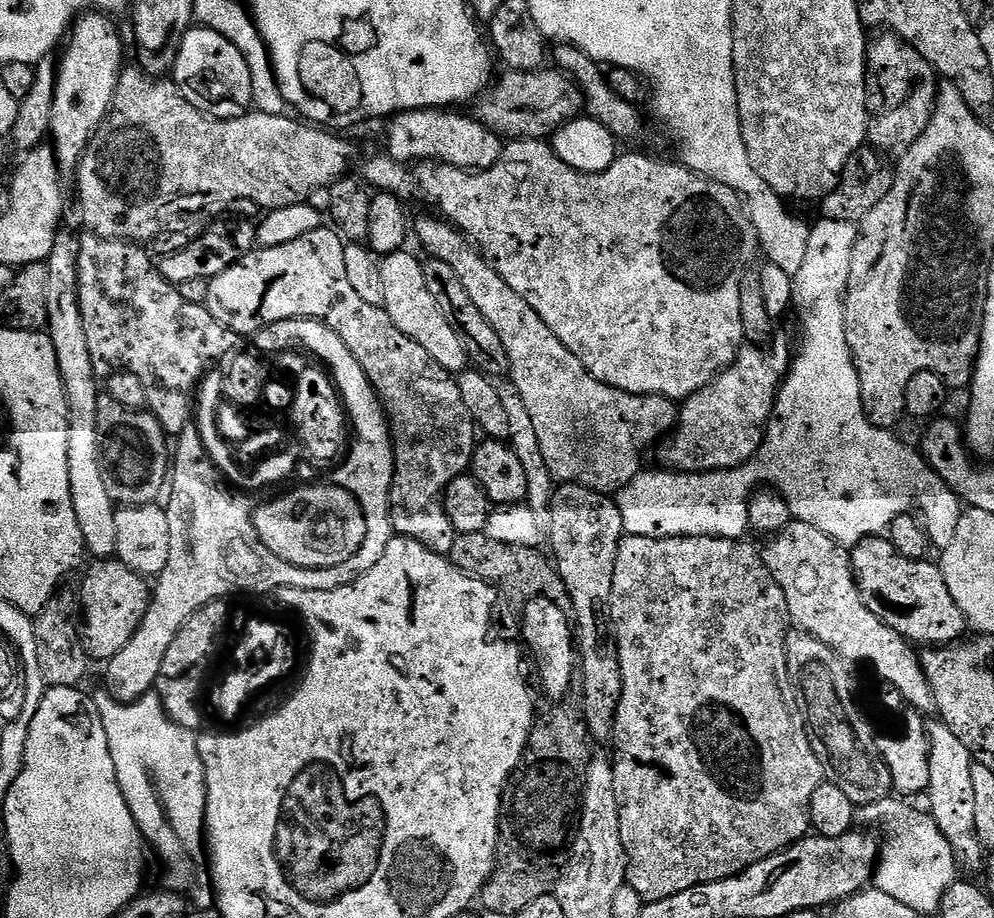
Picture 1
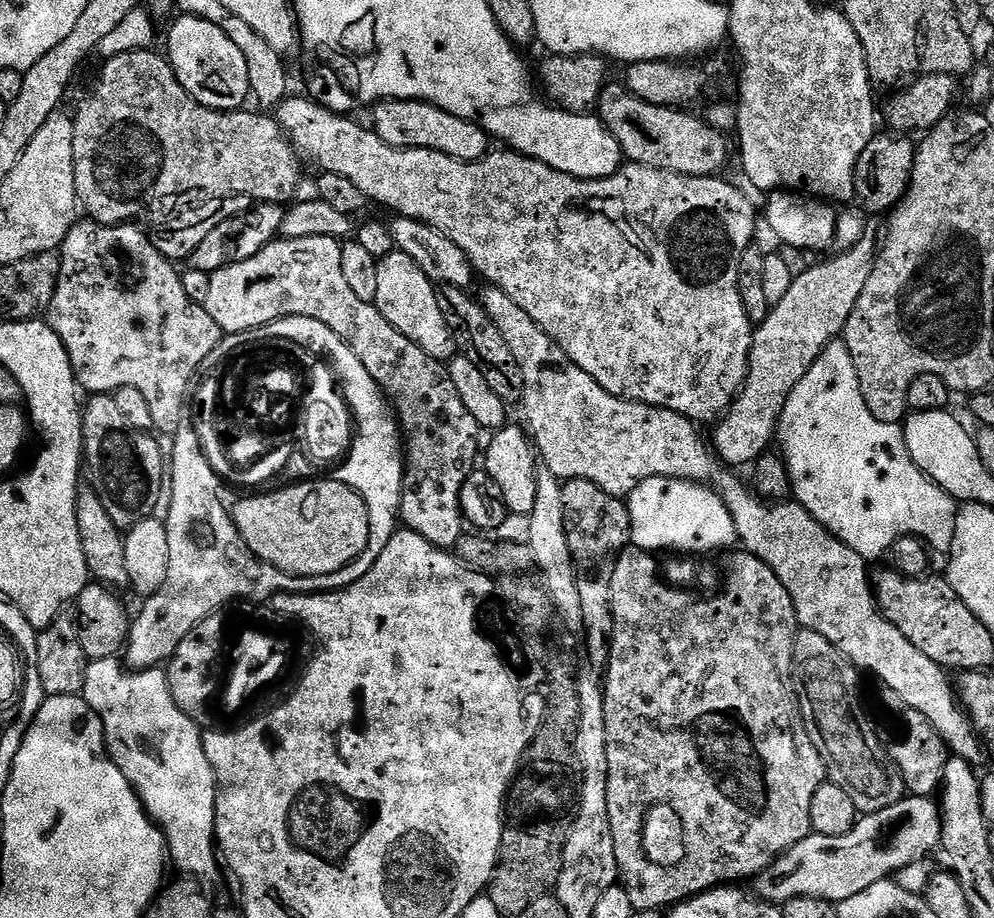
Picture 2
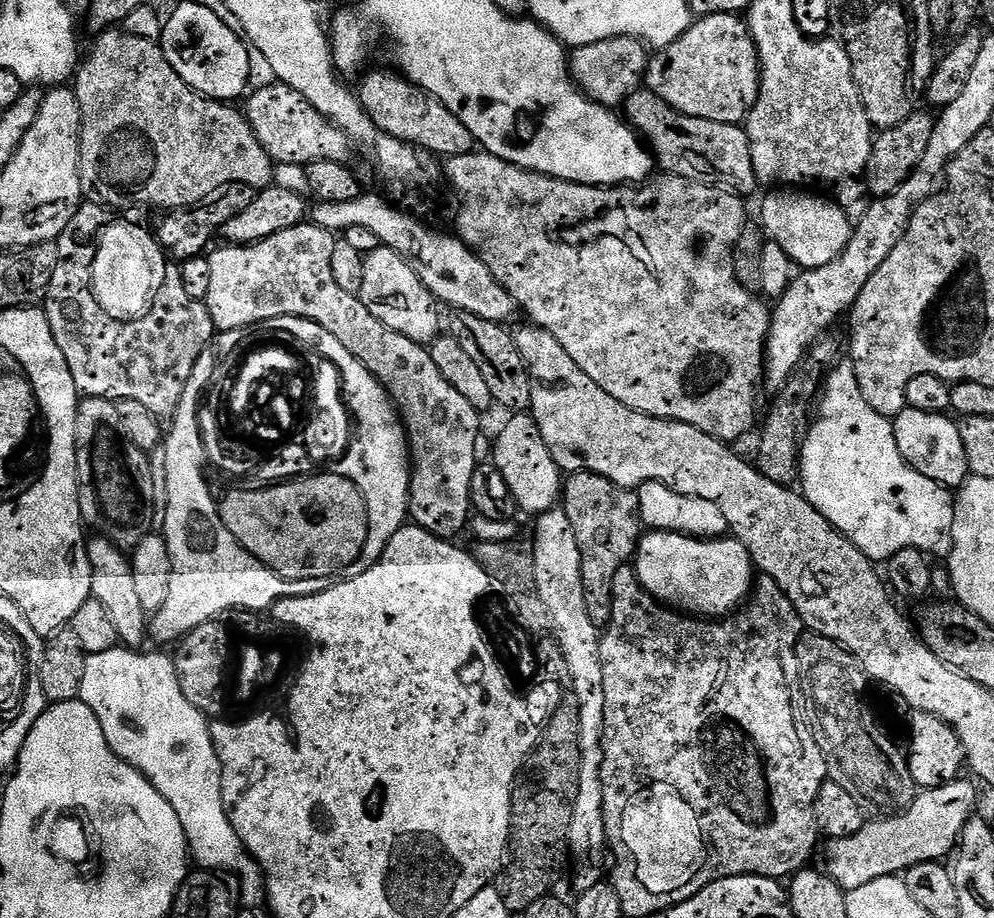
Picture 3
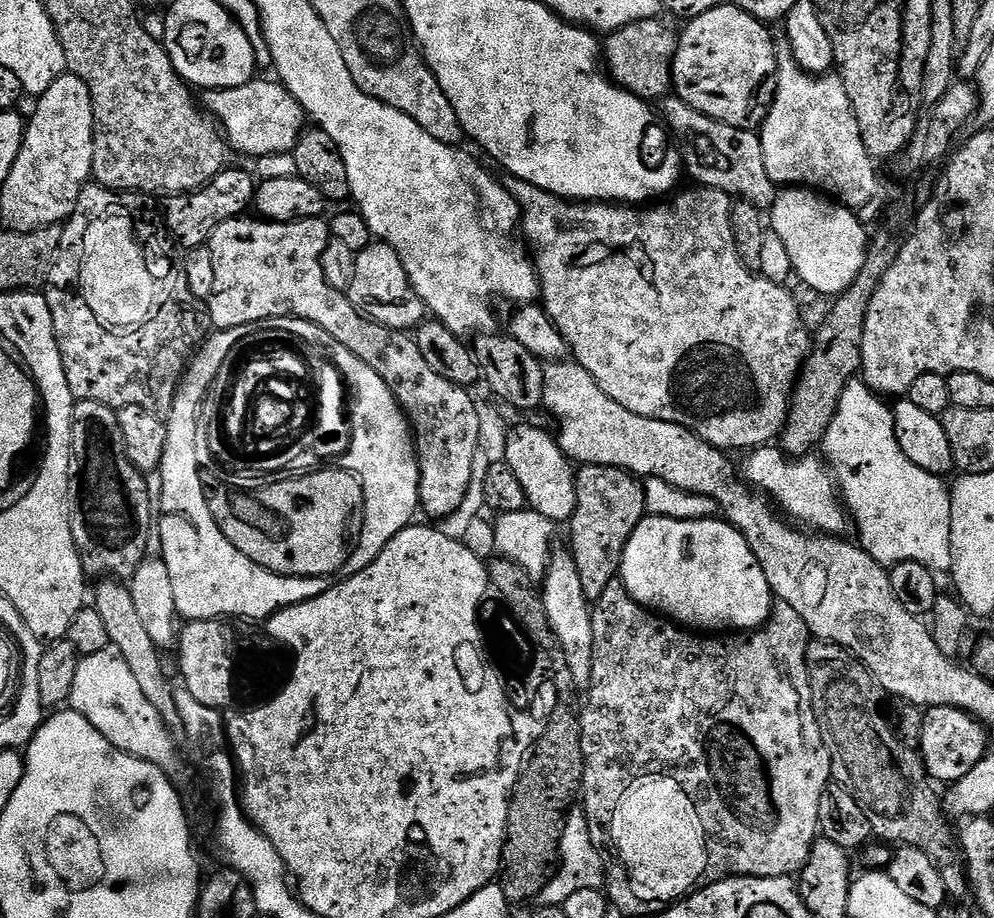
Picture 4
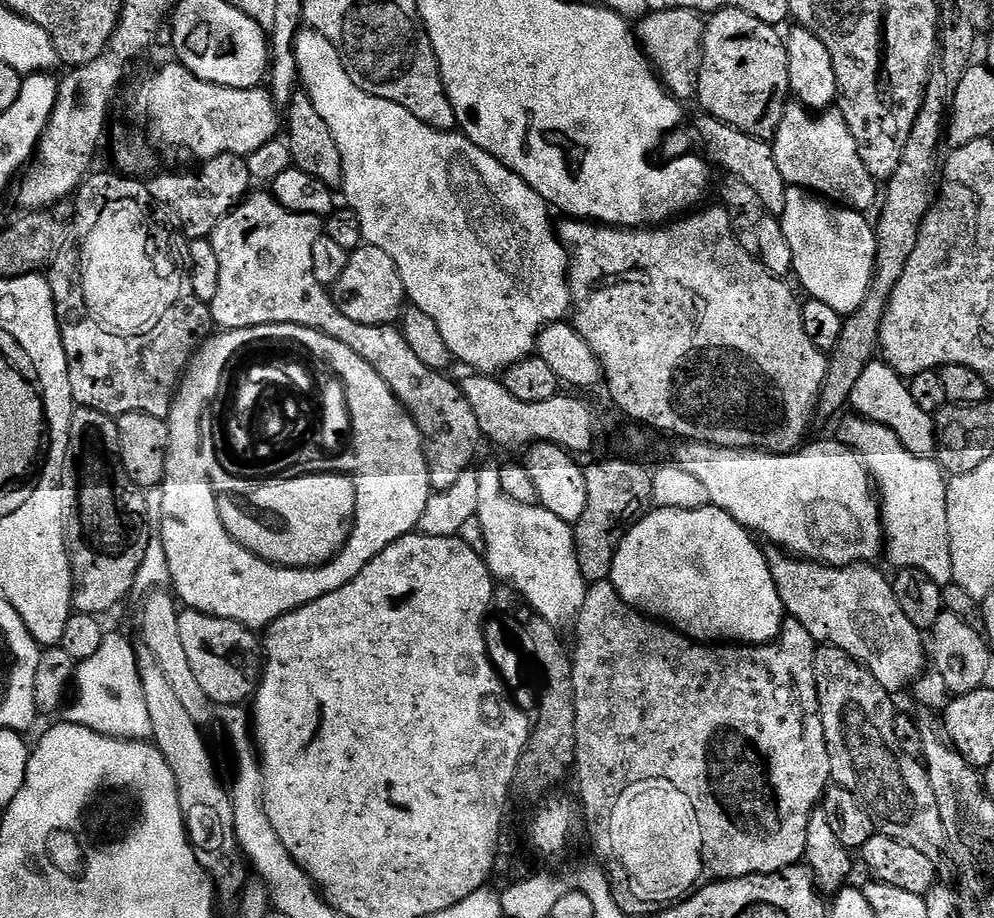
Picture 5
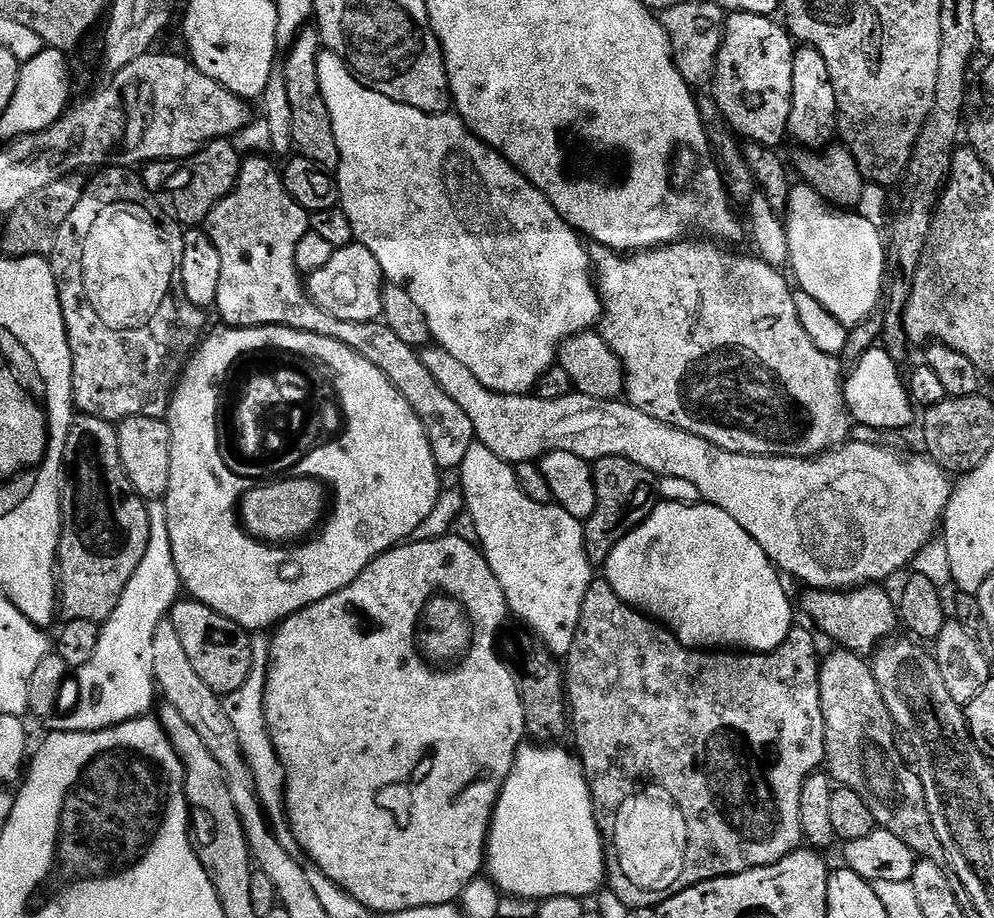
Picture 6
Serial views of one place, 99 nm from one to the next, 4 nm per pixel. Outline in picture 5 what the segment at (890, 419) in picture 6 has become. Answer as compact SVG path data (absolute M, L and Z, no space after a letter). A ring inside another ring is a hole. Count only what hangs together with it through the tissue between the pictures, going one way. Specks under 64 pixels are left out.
M873 360L864 368L855 382L849 405L857 411L855 413L859 417L891 429L906 450L910 450L915 456L931 457L935 453L935 419L914 402L905 379L882 360Z

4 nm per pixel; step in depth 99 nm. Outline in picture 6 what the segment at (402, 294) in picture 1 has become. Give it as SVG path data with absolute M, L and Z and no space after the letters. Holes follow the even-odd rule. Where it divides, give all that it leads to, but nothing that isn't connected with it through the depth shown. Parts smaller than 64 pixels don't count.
M353 242L344 248L335 249L330 262L326 262L322 270L314 270L307 277L306 291L317 306L334 318L355 324L370 324L381 319L385 283L378 258L374 258L366 246Z

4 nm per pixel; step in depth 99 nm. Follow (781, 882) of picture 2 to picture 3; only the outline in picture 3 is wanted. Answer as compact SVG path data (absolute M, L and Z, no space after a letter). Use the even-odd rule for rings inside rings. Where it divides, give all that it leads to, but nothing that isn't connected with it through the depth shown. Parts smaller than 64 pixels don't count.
M957 778L937 788L926 788L916 793L916 800L907 808L883 818L872 818L864 823L858 834L850 838L828 840L824 848L823 871L845 893L866 886L878 878L900 876L909 868L931 860L940 862L955 849L966 822L973 819L976 808L976 788L971 779Z

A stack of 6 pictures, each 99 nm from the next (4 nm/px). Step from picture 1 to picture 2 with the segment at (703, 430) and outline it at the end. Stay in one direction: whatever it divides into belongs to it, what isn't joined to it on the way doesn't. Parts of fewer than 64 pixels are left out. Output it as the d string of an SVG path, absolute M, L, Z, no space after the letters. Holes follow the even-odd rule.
M872 234L866 235L862 237L862 239L860 239L853 248L849 248L841 251L839 254L836 254L840 256L834 256L830 260L824 260L821 264L813 263L806 271L793 275L790 290L787 292L785 297L782 298L782 302L771 305L768 317L766 317L766 319L758 325L755 331L753 331L752 353L748 359L748 377L746 378L746 382L744 383L743 388L740 389L740 393L736 396L736 401L732 403L731 407L728 408L727 412L725 412L719 420L715 421L713 428L716 429L713 430L712 436L710 435L711 447L725 464L729 466L737 466L736 464L748 464L748 466L755 465L756 461L759 460L761 456L765 455L769 449L771 449L768 448L771 444L773 447L780 427L780 415L786 406L786 398L790 398L790 394L794 394L794 386L798 386L798 382L802 382L802 378L806 378L806 370L810 370L810 366L814 366L814 362L822 354L822 350L826 350L826 346L831 344L833 340L837 339L837 337L843 333L846 322L854 310L854 302L858 302L858 297L862 295L862 290L865 288L866 282L874 270L878 255L878 240L875 240L874 236L875 235Z

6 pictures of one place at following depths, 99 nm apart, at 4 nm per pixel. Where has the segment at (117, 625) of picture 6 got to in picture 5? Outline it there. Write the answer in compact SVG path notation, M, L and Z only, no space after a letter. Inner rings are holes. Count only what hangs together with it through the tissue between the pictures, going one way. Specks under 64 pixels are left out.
M109 631L102 646L94 653L94 658L86 658L78 664L78 684L80 680L80 716L78 722L83 728L116 740L147 741L152 735L150 712L146 710L146 698L140 681L140 671L136 665L136 651L133 641L128 641L120 632Z

